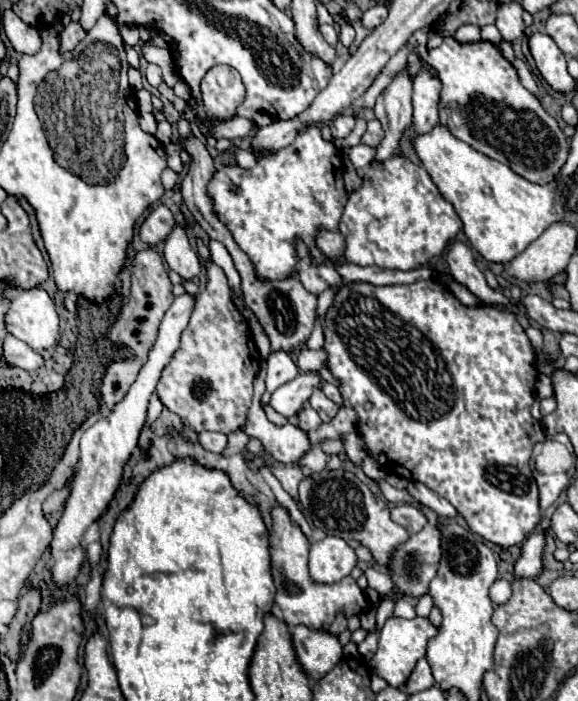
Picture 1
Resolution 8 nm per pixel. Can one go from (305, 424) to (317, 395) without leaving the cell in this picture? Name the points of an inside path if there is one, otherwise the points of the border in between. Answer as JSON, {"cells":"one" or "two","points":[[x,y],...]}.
{"cells":"two","points":[[309,402],[309,404],[319,413],[319,416],[322,418],[323,422]]}

